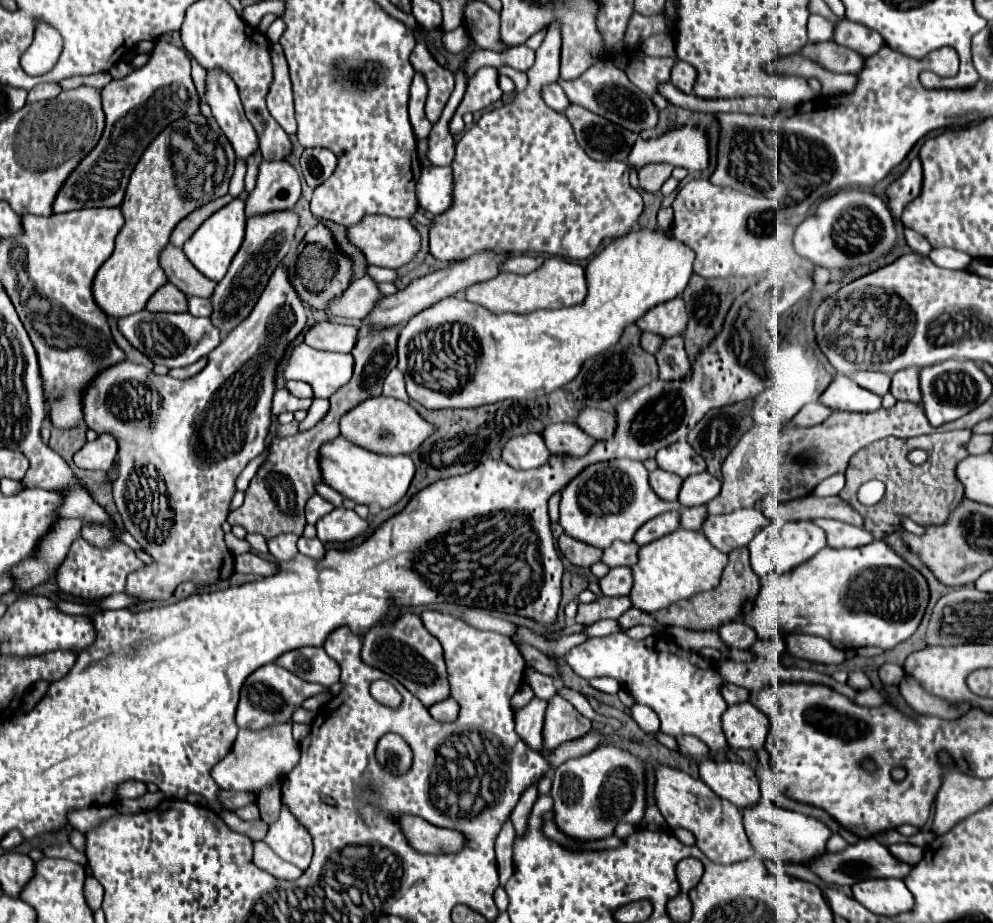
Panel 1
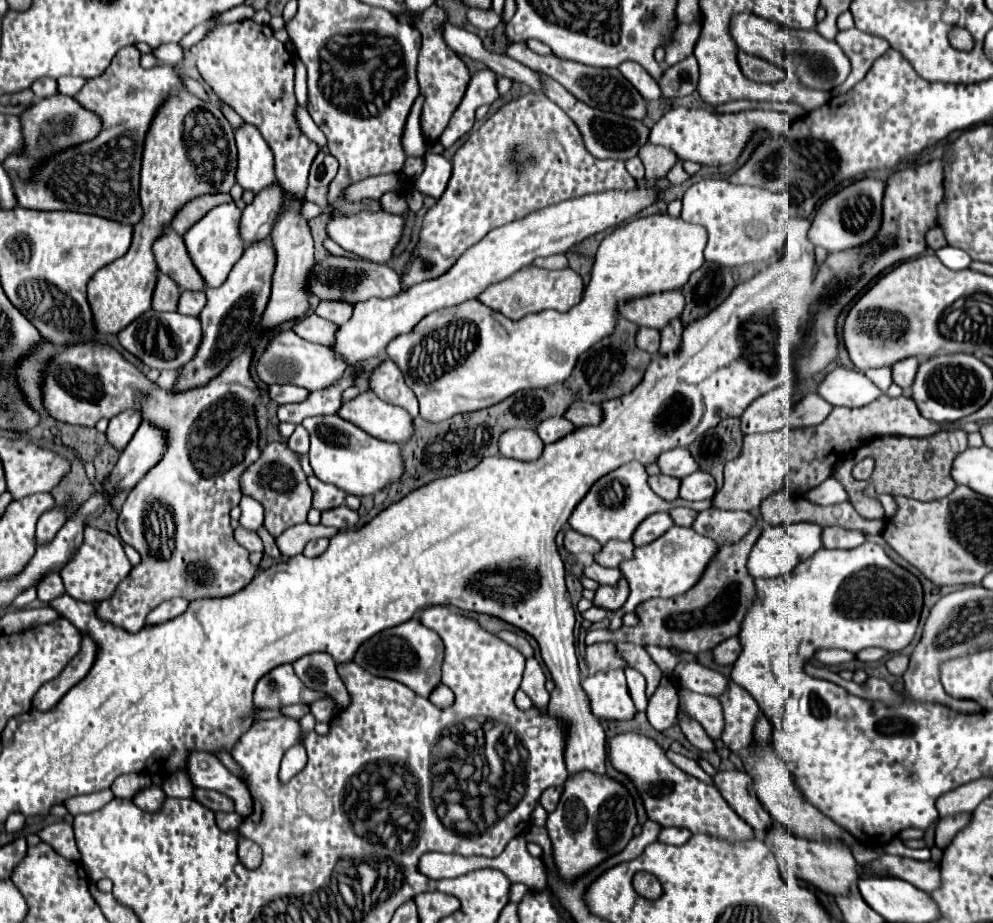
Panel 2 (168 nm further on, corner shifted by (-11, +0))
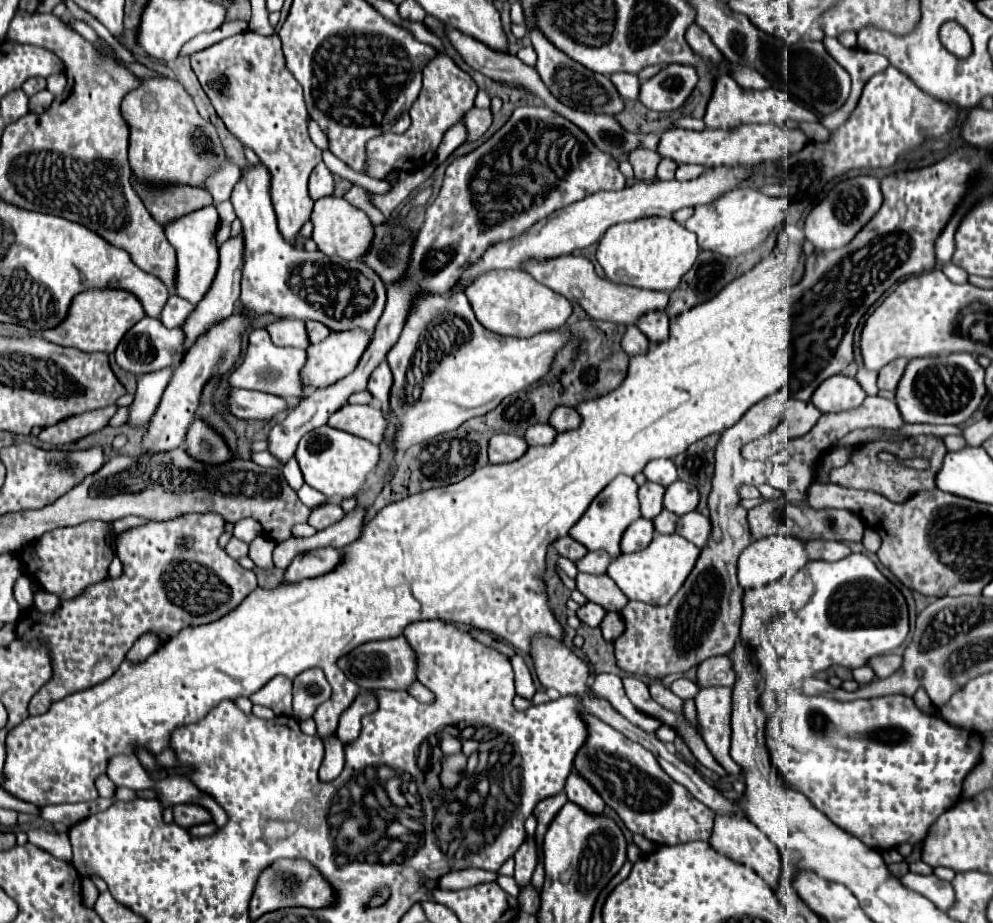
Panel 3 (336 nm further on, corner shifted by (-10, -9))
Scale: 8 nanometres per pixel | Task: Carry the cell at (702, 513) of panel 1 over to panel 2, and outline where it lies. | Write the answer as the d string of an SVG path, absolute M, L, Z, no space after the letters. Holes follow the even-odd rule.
M677 506L677 508L671 508L671 510L669 510L669 516L673 518L673 522L675 522L677 526L691 526L693 520L695 520L695 516L697 516L697 512L691 510L691 508Z

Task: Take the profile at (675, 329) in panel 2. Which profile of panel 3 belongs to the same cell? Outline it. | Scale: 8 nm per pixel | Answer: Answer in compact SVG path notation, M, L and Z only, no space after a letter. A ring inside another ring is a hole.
M648 313L638 321L638 329L652 343L662 343L670 335L670 319L666 317L666 313Z

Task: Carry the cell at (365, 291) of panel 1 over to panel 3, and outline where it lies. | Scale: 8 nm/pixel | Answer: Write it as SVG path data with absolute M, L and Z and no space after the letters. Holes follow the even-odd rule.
M306 321L306 331L310 343L320 343L330 335L330 329L326 329L326 325L318 325L318 321Z

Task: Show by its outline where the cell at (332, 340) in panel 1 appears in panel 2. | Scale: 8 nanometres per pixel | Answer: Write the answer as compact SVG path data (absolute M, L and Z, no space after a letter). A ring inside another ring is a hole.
M307 314L305 318L301 318L295 326L293 326L293 332L297 336L301 336L303 340L309 340L309 342L317 342L317 344L323 344L323 346L331 346L331 340L335 340L335 324L331 324L329 320L323 320L319 318L317 314Z

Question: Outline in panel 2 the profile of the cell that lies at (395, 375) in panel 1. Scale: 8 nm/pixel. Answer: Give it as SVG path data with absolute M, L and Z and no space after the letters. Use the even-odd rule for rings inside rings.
M385 358L375 372L367 376L367 386L373 394L377 394L381 400L387 400L393 406L401 406L409 412L411 418L417 418L419 406L415 400L415 394L407 388L403 374L399 372L397 364L393 364L389 358Z

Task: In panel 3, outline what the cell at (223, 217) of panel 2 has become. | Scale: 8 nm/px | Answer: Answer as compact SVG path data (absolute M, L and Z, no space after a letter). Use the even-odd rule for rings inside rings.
M216 207L198 209L198 211L164 227L166 237L174 245L176 257L178 257L176 291L180 297L188 299L190 303L202 301L202 297L210 291L214 273L218 271L218 245L216 245L218 227L220 227L220 215L218 215Z

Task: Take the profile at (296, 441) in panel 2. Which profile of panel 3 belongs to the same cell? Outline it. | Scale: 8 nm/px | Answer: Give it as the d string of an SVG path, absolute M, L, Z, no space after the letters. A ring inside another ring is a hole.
M292 457L292 459L282 467L282 473L284 473L286 481L290 483L290 487L292 487L294 491L304 483L302 473L300 473L300 469L298 469L298 461L294 461L294 457Z

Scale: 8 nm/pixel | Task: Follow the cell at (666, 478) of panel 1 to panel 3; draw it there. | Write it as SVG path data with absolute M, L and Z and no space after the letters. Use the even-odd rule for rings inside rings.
M646 483L640 487L638 497L640 497L640 509L642 509L642 517L646 519L654 519L658 513L662 513L664 505L662 505L662 497L664 497L666 489L658 483Z

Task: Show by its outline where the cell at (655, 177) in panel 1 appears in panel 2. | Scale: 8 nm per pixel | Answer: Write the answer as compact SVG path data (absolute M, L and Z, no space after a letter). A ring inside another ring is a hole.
M649 142L645 146L641 146L637 156L641 158L641 162L645 166L645 180L649 180L649 182L667 176L671 166L677 162L675 152L671 152L669 148L663 148L663 146L649 144Z

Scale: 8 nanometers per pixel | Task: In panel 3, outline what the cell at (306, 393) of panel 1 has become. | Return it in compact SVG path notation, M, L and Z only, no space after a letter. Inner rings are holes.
M232 389L228 397L228 409L240 419L272 419L274 415L288 411L288 403L270 393Z

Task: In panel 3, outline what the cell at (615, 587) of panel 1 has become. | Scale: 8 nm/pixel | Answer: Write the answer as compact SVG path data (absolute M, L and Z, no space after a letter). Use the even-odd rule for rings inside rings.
M586 603L578 609L578 617L582 623L586 623L590 627L598 627L602 623L602 619L606 617L606 609L596 603Z

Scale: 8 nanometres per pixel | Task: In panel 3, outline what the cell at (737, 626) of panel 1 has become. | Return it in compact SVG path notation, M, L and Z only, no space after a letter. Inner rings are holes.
M712 657L698 665L698 685L712 687L712 685L726 685L732 687L736 681L734 667L730 665L730 657Z

